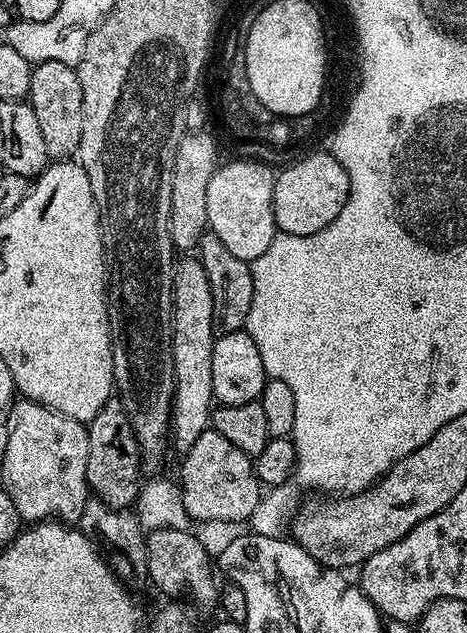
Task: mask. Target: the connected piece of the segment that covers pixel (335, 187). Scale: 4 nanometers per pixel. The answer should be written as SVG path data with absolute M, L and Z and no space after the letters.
M328 150L294 161L289 168L277 171L275 177L276 185L272 199L274 218L277 229L285 236L318 234L318 230L330 226L330 222L338 218L342 206L346 206L348 201L350 178Z

